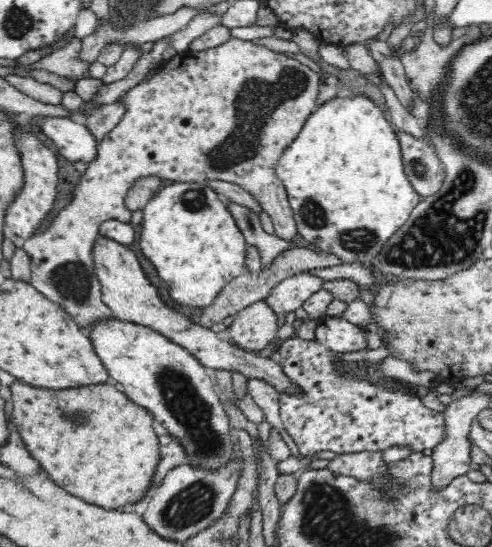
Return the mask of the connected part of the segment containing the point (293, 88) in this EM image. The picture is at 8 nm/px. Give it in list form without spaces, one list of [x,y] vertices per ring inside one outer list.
[[[232,38],[202,51],[177,52],[153,75],[130,89],[124,97],[126,112],[121,121],[97,145],[97,157],[75,186],[74,197],[53,219],[53,223],[26,239],[22,250],[30,257],[30,284],[43,296],[58,303],[85,332],[91,323],[113,317],[103,303],[100,280],[96,276],[93,244],[99,227],[111,218],[131,224],[131,212],[124,197],[139,179],[155,176],[173,182],[228,181],[246,189],[271,218],[275,235],[292,242],[298,227],[287,190],[275,171],[283,150],[298,137],[310,113],[317,106],[319,75],[297,59],[269,51],[253,41]]]

